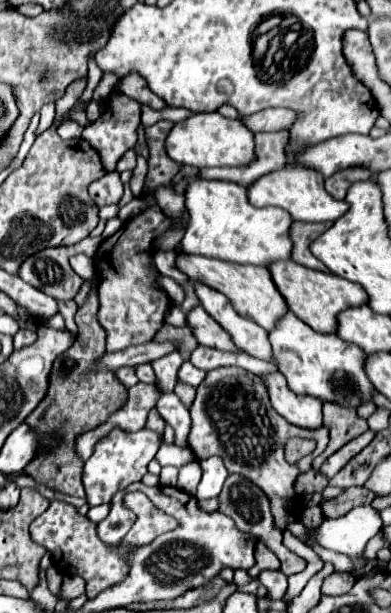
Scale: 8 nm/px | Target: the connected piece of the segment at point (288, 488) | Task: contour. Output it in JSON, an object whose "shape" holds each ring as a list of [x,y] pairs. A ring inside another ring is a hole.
{"shape":[[[224,368],[210,370],[206,380],[198,386],[196,398],[190,406],[190,418],[192,424],[188,446],[196,454],[196,458],[220,456],[230,474],[250,478],[270,498],[276,526],[280,530],[286,530],[288,520],[296,520],[292,510],[288,510],[288,500],[294,496],[294,480],[298,478],[298,474],[310,470],[312,460],[326,448],[326,426],[320,426],[318,430],[302,430],[300,426],[292,426],[272,410],[264,384],[258,382],[254,374],[248,374],[244,370],[224,374]],[[292,436],[316,438],[318,442],[316,450],[296,464],[288,464],[284,460],[284,444]]]}

